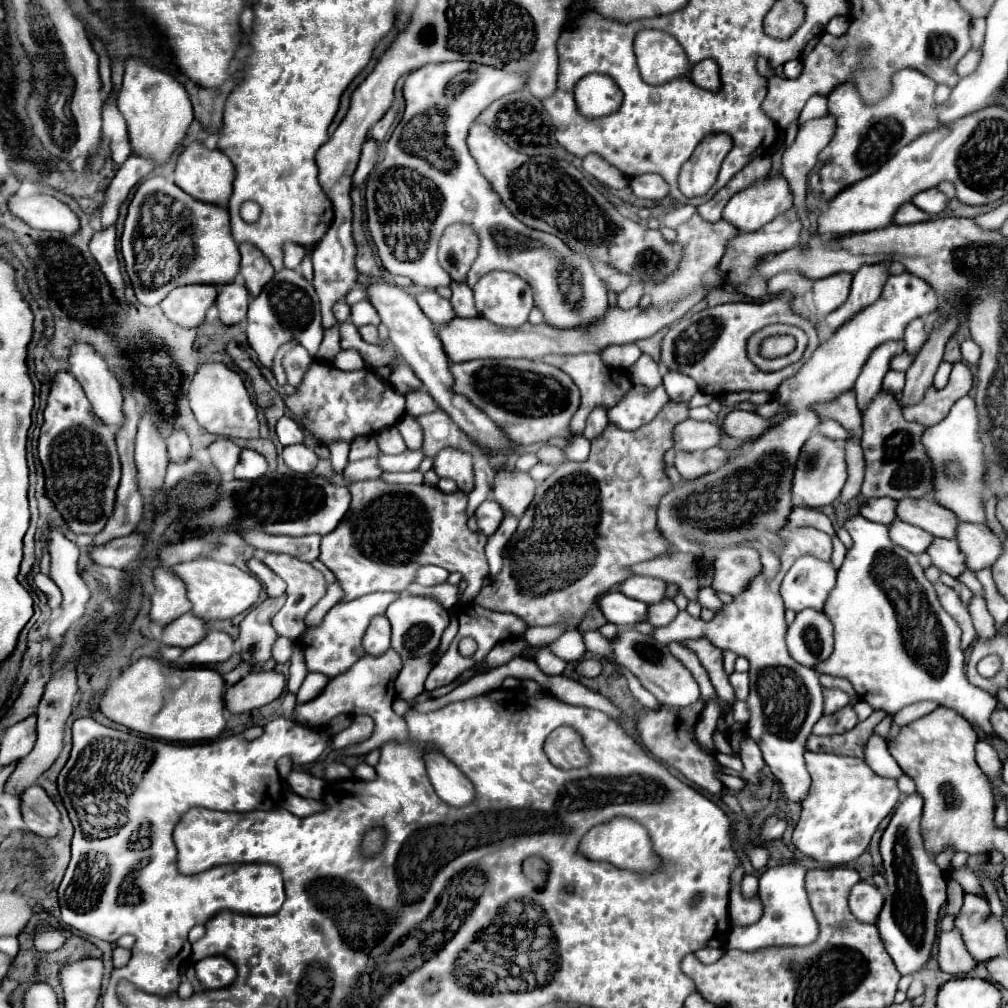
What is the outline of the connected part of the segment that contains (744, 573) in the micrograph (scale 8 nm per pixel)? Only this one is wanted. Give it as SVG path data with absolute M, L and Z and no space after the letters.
M728 548L722 550L714 562L714 582L716 592L728 592L732 596L742 594L746 586L762 572L760 552L754 548Z

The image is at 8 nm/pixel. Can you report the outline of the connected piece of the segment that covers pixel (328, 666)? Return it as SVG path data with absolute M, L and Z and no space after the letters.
M374 592L374 594L360 596L352 602L338 602L336 606L332 606L324 616L322 624L316 628L310 628L302 638L302 650L304 650L308 672L320 672L320 674L326 674L328 678L336 678L338 674L346 672L358 658L364 656L362 636L370 620L378 614L384 614L388 604L396 598L398 594Z

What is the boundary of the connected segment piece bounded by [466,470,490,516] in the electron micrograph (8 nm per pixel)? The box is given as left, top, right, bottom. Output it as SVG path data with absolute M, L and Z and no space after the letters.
M476 470L476 486L474 486L472 496L468 498L468 508L466 508L468 512L466 512L466 516L472 516L474 514L476 506L488 498L488 492L490 492L488 474L484 470Z

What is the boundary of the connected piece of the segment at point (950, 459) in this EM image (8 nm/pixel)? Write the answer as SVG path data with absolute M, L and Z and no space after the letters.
M970 396L960 398L942 422L930 426L924 432L924 446L936 470L934 498L942 506L952 510L960 520L984 522L986 492L984 484L980 482L980 478L984 476L984 448L978 440L978 414L974 400Z

